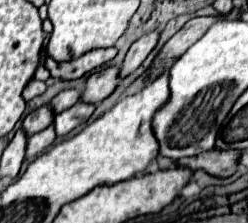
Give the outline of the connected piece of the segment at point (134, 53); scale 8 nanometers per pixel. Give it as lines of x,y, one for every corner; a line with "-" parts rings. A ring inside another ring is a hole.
150,32
150,34
142,36
140,40
136,40
130,46
130,50
128,50
128,54
126,54
124,62
122,62
122,68
120,68
120,80
126,78
128,74
132,74
146,60
146,56
156,46
156,40
158,40
158,32

